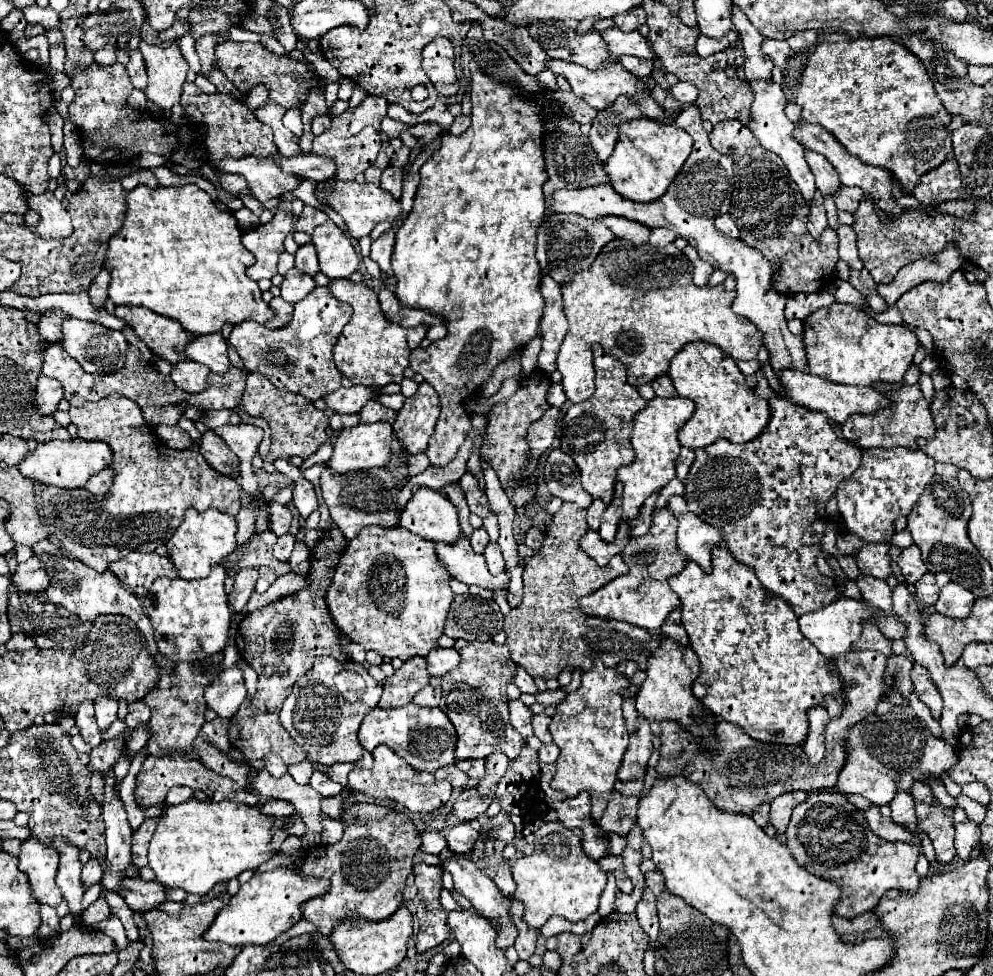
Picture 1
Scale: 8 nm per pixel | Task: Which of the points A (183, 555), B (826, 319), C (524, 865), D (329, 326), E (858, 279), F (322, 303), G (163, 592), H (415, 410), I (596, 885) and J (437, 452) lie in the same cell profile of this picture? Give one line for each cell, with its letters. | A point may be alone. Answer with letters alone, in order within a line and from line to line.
A
B
C I
D F
E
G
H
J

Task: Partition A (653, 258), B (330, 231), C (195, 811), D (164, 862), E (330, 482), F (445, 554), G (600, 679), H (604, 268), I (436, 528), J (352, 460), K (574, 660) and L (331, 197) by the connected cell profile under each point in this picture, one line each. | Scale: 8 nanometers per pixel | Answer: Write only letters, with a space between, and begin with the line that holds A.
A H
B
C D
E
F
G
I
J
K
L

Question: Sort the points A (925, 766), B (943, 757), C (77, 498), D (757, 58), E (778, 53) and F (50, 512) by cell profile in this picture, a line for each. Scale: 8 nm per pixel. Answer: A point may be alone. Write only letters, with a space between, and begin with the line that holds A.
A B
C F
D
E

